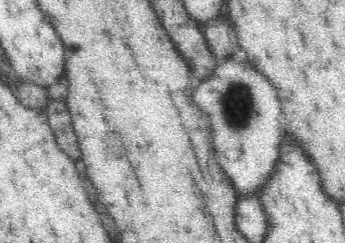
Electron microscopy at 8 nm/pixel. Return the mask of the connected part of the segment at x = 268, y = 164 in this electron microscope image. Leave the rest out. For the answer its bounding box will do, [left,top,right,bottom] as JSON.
[193,56,288,195]

